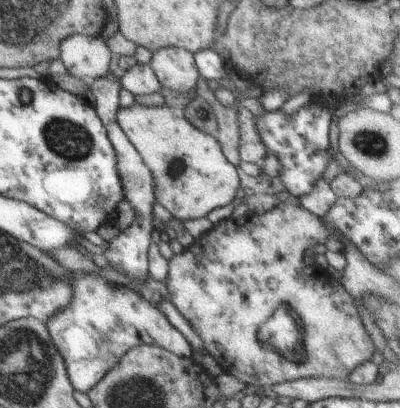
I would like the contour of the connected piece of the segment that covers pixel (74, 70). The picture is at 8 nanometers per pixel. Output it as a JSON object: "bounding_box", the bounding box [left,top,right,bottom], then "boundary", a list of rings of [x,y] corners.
{"bounding_box":[59,35,115,81],"boundary":[[[100,35],[67,37],[60,44],[59,60],[71,76],[85,81],[89,78],[96,80],[115,70],[110,67],[111,51]]]}

